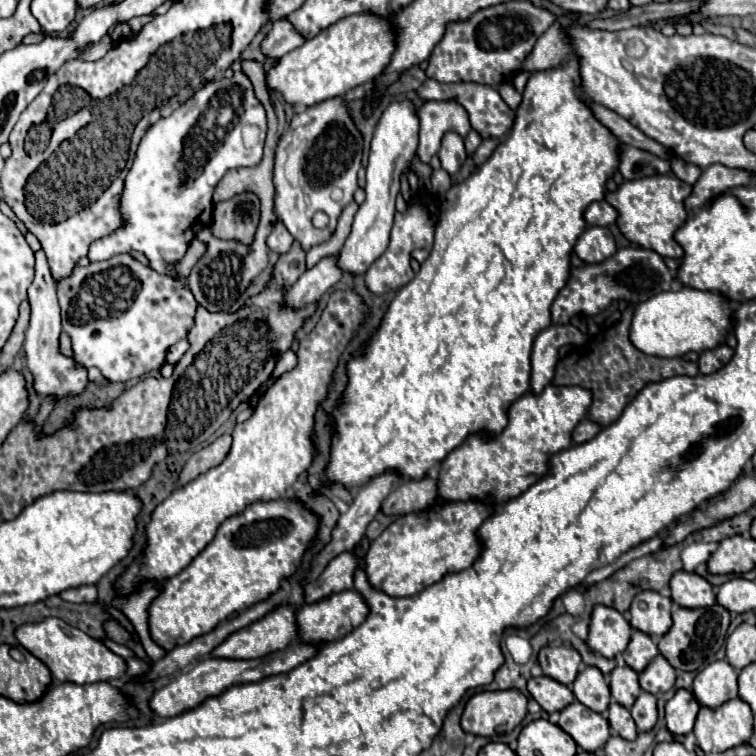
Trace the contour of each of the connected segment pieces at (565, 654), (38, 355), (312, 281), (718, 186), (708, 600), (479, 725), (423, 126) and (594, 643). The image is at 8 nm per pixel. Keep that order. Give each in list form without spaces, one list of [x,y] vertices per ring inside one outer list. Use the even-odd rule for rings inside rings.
[[[544,646],[538,654],[540,668],[546,676],[572,686],[578,666],[580,666],[580,654],[572,646]]]
[[[44,250],[34,252],[34,256],[36,256],[36,276],[28,288],[32,318],[30,318],[30,328],[26,330],[26,340],[24,340],[28,368],[34,374],[34,388],[42,396],[54,394],[56,398],[66,396],[66,394],[78,394],[84,390],[84,386],[88,382],[86,368],[76,368],[76,362],[60,352],[62,322],[60,322],[60,304],[56,300],[56,284],[50,274]]]
[[[324,256],[314,268],[308,268],[298,282],[286,292],[284,302],[300,308],[304,304],[316,302],[328,288],[332,288],[340,278],[344,270],[338,266],[338,256]]]
[[[712,164],[712,168],[706,168],[702,172],[700,180],[694,184],[692,196],[688,196],[684,204],[688,210],[694,210],[720,196],[720,192],[736,186],[748,186],[750,182],[752,172],[744,172],[744,168],[724,168],[722,164]]]
[[[676,572],[670,578],[672,600],[684,608],[704,608],[716,602],[712,584],[696,572]]]
[[[496,690],[474,694],[462,714],[464,732],[476,736],[494,736],[512,732],[528,712],[528,698],[516,690]]]
[[[430,100],[424,102],[416,116],[420,120],[420,144],[416,156],[420,162],[430,164],[430,158],[438,154],[442,138],[446,132],[456,132],[462,138],[470,132],[470,122],[466,110],[458,102],[438,102]]]
[[[596,606],[590,616],[590,634],[588,646],[606,656],[614,658],[618,652],[624,652],[632,636],[632,626],[622,612],[608,606]]]

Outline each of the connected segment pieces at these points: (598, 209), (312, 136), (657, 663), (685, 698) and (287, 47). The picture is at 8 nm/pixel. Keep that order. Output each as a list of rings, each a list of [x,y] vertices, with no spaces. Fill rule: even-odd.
[[[606,200],[592,202],[584,212],[584,220],[588,226],[612,226],[616,224],[616,208]]]
[[[342,96],[324,100],[312,108],[300,108],[300,112],[294,114],[288,132],[282,134],[274,166],[274,210],[278,220],[286,224],[288,232],[304,250],[326,242],[336,228],[342,208],[354,200],[354,192],[358,190],[356,172],[362,166],[362,150],[362,132],[356,128],[348,102]],[[318,210],[326,212],[330,218],[324,230],[312,226],[312,216]]]
[[[660,654],[640,672],[640,686],[650,694],[668,692],[674,686],[674,680],[676,668],[672,668],[672,664],[668,664],[668,660],[664,660]]]
[[[678,688],[674,698],[666,702],[666,726],[668,726],[668,730],[672,734],[678,734],[678,736],[692,732],[698,710],[700,710],[700,704],[694,698],[692,690]]]
[[[280,18],[274,22],[270,34],[262,42],[262,50],[266,56],[282,58],[284,54],[292,52],[294,48],[302,46],[304,42],[306,42],[306,38],[300,36],[300,32],[296,32],[292,22],[288,22],[288,18]]]

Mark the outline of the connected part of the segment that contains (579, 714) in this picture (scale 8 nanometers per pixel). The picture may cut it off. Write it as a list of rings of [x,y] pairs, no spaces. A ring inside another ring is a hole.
[[[574,700],[560,712],[558,726],[570,734],[578,746],[582,746],[586,752],[596,752],[606,744],[610,738],[610,724],[608,720]]]

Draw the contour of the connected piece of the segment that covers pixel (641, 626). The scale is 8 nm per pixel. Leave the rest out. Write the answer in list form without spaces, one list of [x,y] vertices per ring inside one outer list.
[[[644,590],[634,596],[630,606],[630,624],[650,636],[662,636],[672,626],[672,600],[660,592]]]

